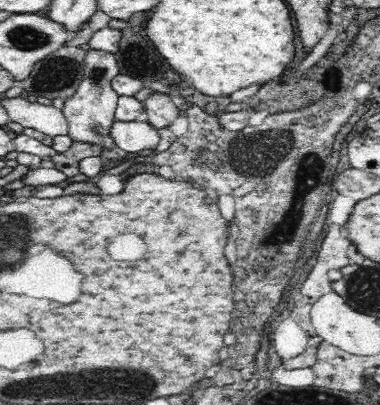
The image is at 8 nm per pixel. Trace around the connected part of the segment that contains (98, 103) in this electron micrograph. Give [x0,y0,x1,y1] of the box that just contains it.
[63,48,119,149]

